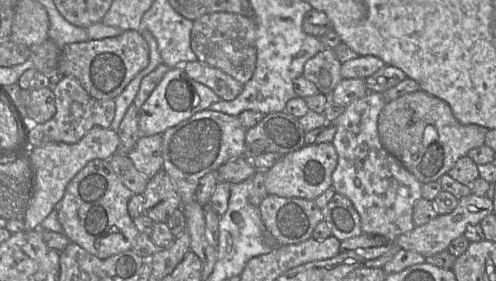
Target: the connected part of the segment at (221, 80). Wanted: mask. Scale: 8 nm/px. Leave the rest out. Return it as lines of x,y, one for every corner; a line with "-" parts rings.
200,61
188,62
183,69
191,79
210,88
221,100
234,100
243,91
244,85
233,77

